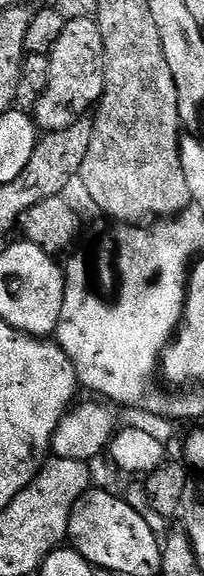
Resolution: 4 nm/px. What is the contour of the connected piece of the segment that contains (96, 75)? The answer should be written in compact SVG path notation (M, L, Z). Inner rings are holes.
M90 17L67 18L64 33L60 33L60 41L56 41L49 57L52 73L48 73L48 85L35 98L38 100L32 110L35 124L46 133L68 129L102 98L106 88L106 58L104 37L97 22Z

